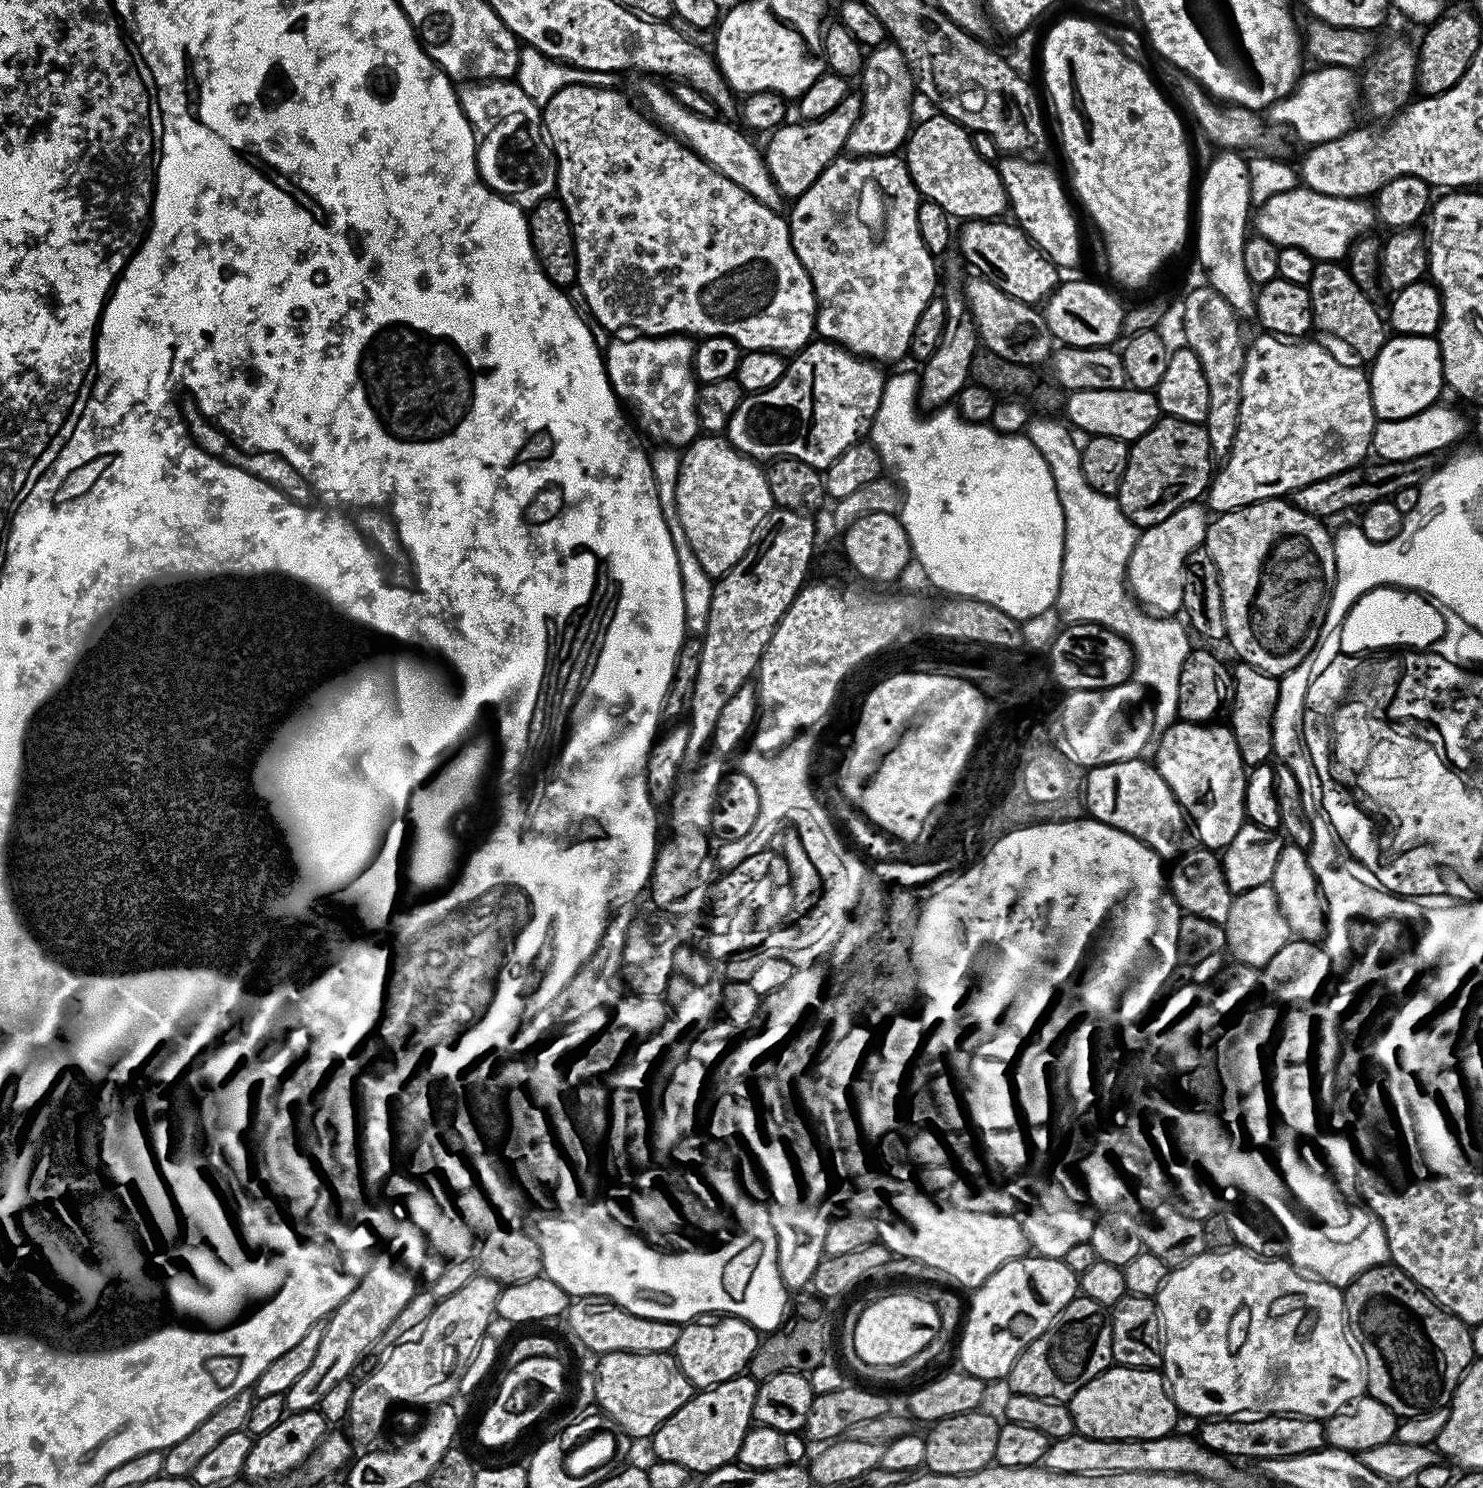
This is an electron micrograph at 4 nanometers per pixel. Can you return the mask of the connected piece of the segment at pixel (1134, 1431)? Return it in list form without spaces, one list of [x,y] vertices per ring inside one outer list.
[[[1112,1366],[1112,1369],[1101,1371],[1100,1375],[1089,1384],[1083,1384],[1074,1394],[1070,1402],[1070,1420],[1076,1423],[1075,1431],[1081,1436],[1089,1436],[1095,1440],[1112,1439],[1144,1439],[1157,1440],[1163,1436],[1173,1435],[1178,1418],[1178,1411],[1165,1385],[1158,1379],[1157,1373],[1143,1368],[1122,1368]]]

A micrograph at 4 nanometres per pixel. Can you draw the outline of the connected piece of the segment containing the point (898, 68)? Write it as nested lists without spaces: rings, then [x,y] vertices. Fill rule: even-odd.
[[[881,43],[873,47],[872,52],[867,53],[862,64],[862,77],[864,76],[864,111],[860,114],[860,119],[856,121],[855,128],[852,129],[850,137],[851,143],[860,147],[859,151],[864,154],[892,154],[897,151],[907,141],[912,120],[912,88],[914,92],[914,73],[910,67],[910,61],[905,49],[896,44]]]

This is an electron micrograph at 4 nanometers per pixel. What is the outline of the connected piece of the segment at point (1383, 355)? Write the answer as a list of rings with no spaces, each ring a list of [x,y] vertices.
[[[1393,335],[1393,340],[1388,340],[1380,348],[1376,361],[1372,364],[1370,372],[1370,391],[1372,405],[1377,417],[1384,422],[1404,422],[1409,418],[1416,418],[1419,412],[1424,412],[1440,396],[1440,391],[1445,391],[1444,364],[1440,360],[1440,345],[1436,336],[1405,336]]]

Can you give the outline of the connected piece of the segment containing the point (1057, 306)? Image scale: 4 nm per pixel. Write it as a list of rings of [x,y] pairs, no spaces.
[[[1068,280],[1065,284],[1063,281],[1047,297],[1042,311],[1049,332],[1061,345],[1070,348],[1106,348],[1115,345],[1124,332],[1125,305],[1120,305],[1119,298],[1096,280]]]

